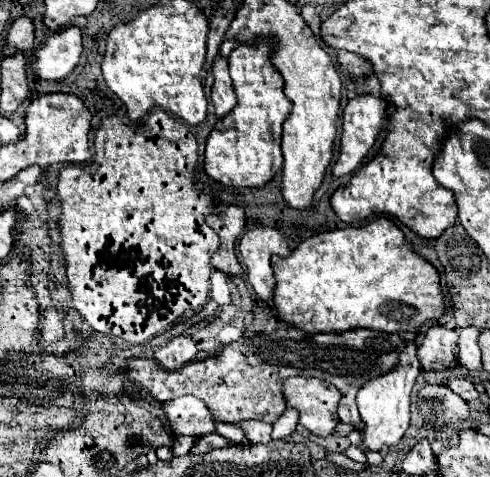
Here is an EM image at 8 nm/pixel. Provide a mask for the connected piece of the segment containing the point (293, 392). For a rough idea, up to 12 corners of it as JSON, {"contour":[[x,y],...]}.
{"contour":[[319,378],[283,382],[285,404],[311,434],[339,424],[339,390]]}

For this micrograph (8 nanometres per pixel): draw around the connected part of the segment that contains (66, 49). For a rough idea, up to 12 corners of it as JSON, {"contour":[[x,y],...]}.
{"contour":[[77,26],[53,32],[33,50],[33,74],[61,80],[81,50]]}

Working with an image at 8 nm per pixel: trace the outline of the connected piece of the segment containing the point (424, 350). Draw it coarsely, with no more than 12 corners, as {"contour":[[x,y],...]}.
{"contour":[[431,326],[417,358],[423,370],[457,366],[455,328]]}

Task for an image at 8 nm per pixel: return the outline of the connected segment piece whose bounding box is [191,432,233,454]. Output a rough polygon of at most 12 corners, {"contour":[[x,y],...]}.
{"contour":[[217,432],[201,436],[191,448],[193,454],[205,454],[213,448],[229,446],[233,440]]}

